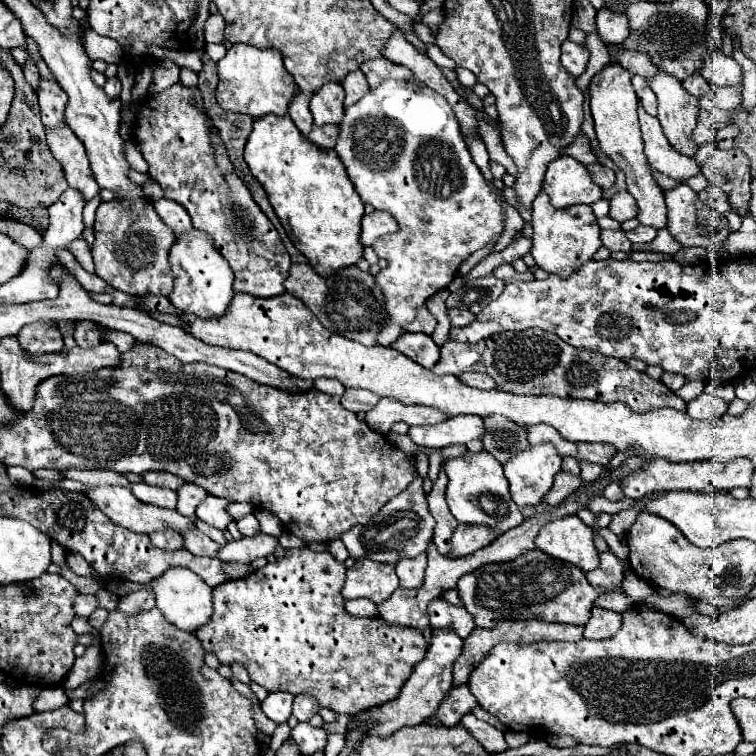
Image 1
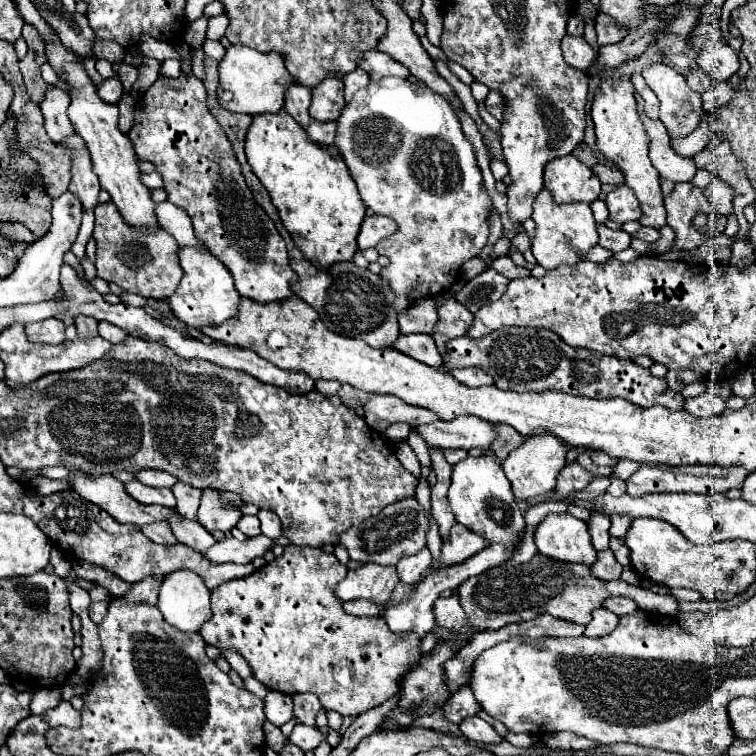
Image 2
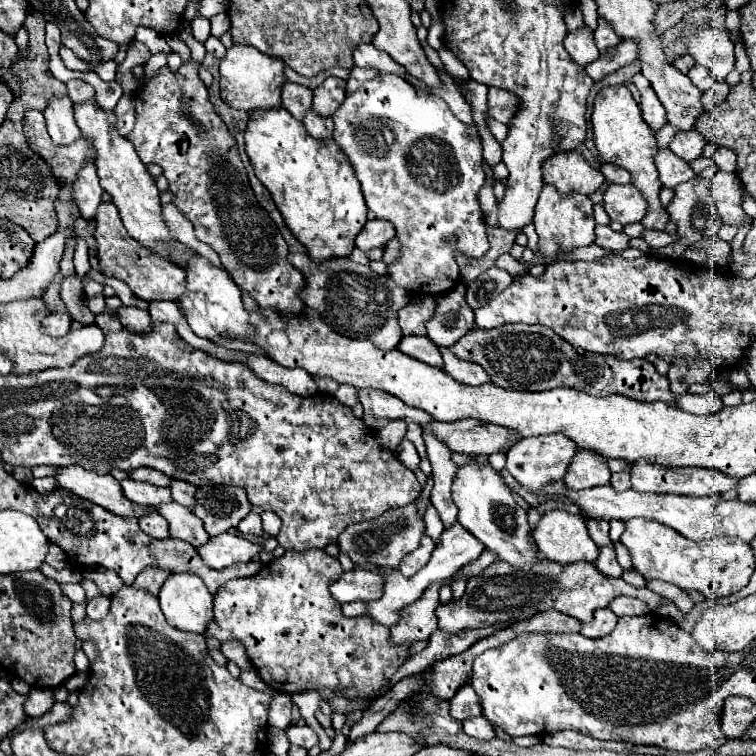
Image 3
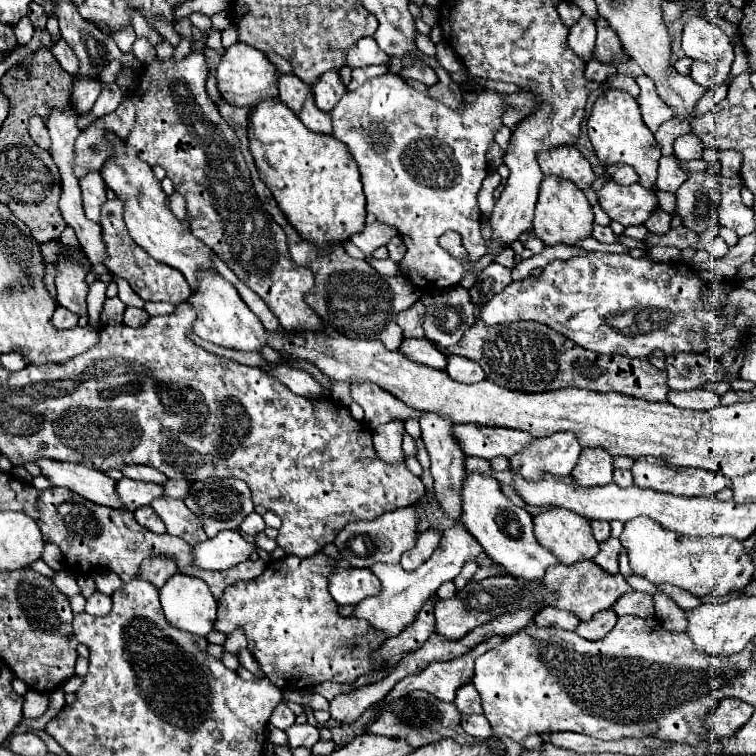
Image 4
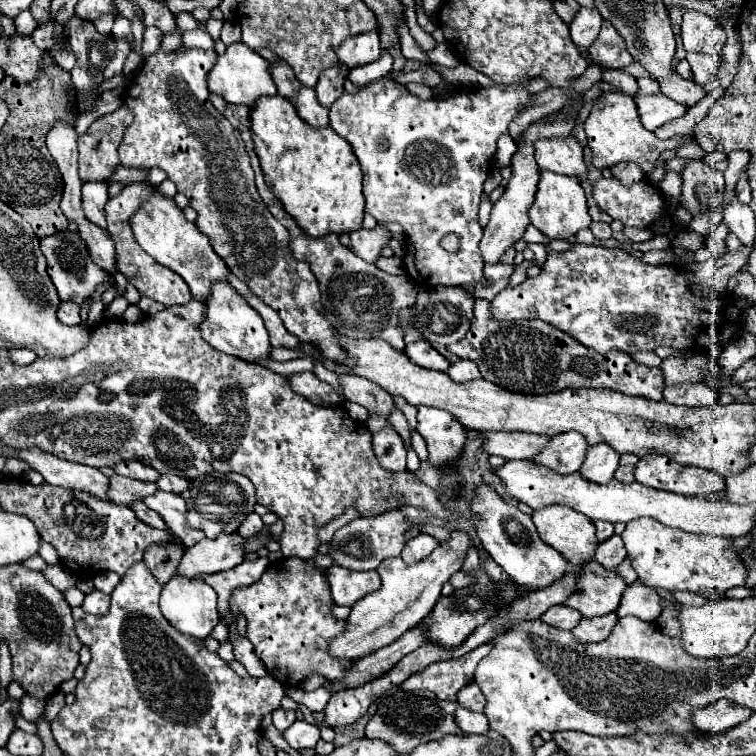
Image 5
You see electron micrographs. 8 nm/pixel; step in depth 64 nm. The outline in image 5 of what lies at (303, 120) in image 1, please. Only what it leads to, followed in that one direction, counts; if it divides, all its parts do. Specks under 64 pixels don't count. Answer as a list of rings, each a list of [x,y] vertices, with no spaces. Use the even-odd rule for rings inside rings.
[[[278,58],[276,62],[270,62],[270,76],[278,86],[278,94],[288,98],[288,100],[292,100],[294,98],[294,90],[298,90],[298,86],[302,86],[296,80],[296,76],[294,76],[292,68],[288,66],[288,62],[282,60],[282,58]]]

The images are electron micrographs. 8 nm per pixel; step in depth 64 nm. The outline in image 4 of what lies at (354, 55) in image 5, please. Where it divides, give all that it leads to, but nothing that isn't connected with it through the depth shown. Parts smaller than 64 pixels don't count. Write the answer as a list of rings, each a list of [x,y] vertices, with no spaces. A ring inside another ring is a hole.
[[[372,36],[360,38],[354,46],[350,46],[346,50],[346,66],[348,68],[360,68],[360,66],[370,66],[370,64],[378,64],[378,62],[388,62],[390,56],[386,56],[376,40]]]

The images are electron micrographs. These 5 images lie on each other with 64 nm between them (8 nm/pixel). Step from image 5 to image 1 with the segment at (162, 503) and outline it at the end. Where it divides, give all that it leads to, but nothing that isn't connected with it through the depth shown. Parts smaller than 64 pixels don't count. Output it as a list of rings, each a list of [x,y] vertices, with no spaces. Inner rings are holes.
[[[196,526],[184,530],[182,538],[184,538],[184,548],[190,550],[192,554],[214,558],[214,550],[218,550],[218,544],[212,538],[208,538],[204,532],[200,532]]]

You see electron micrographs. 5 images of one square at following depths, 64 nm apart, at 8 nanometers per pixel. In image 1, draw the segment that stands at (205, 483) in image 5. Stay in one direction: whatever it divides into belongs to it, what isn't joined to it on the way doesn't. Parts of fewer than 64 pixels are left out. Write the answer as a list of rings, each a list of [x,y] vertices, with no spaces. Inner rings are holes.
[[[208,494],[208,496],[200,502],[200,506],[196,508],[196,516],[198,516],[202,522],[206,522],[206,524],[210,524],[210,526],[214,526],[214,528],[218,528],[218,530],[226,530],[228,524],[234,520],[234,518],[228,514],[228,506],[230,506],[230,504],[232,504],[232,500],[228,500],[228,498],[218,498],[218,496]]]

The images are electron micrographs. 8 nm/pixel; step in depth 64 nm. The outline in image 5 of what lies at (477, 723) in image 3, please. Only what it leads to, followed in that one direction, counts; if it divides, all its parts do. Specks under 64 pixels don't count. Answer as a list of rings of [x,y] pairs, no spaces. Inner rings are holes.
[[[460,704],[454,712],[454,720],[460,726],[460,730],[466,732],[466,734],[478,734],[478,732],[484,734],[488,730],[488,720],[486,720],[484,714],[474,712],[474,710],[470,710],[466,706],[460,706]]]

